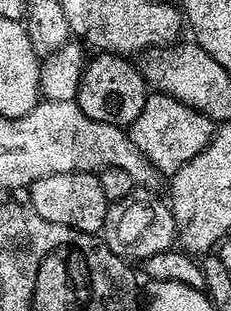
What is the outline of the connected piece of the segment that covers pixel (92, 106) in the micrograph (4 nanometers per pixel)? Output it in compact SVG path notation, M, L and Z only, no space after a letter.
M97 53L86 62L85 72L81 74L81 84L76 103L87 117L95 121L107 121L107 125L124 127L128 129L143 111L147 84L144 75L141 74L138 64L130 61L124 55L116 53Z

